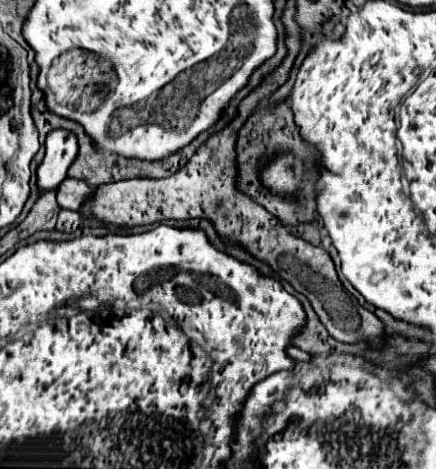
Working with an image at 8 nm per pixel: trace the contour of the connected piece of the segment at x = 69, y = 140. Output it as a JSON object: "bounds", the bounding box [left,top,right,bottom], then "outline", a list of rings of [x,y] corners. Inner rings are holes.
{"bounds":[37,129,77,193],"outline":[[[63,129],[51,131],[45,141],[45,157],[37,167],[37,187],[39,193],[47,193],[49,189],[57,189],[65,179],[69,165],[77,155],[77,139],[73,133]]]}

